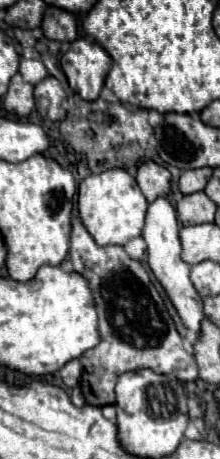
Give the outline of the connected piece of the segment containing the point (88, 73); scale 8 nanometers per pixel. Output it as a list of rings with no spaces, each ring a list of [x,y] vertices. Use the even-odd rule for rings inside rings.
[[[77,38],[63,54],[61,68],[69,80],[69,86],[83,100],[95,100],[111,68],[111,58],[97,42]]]

